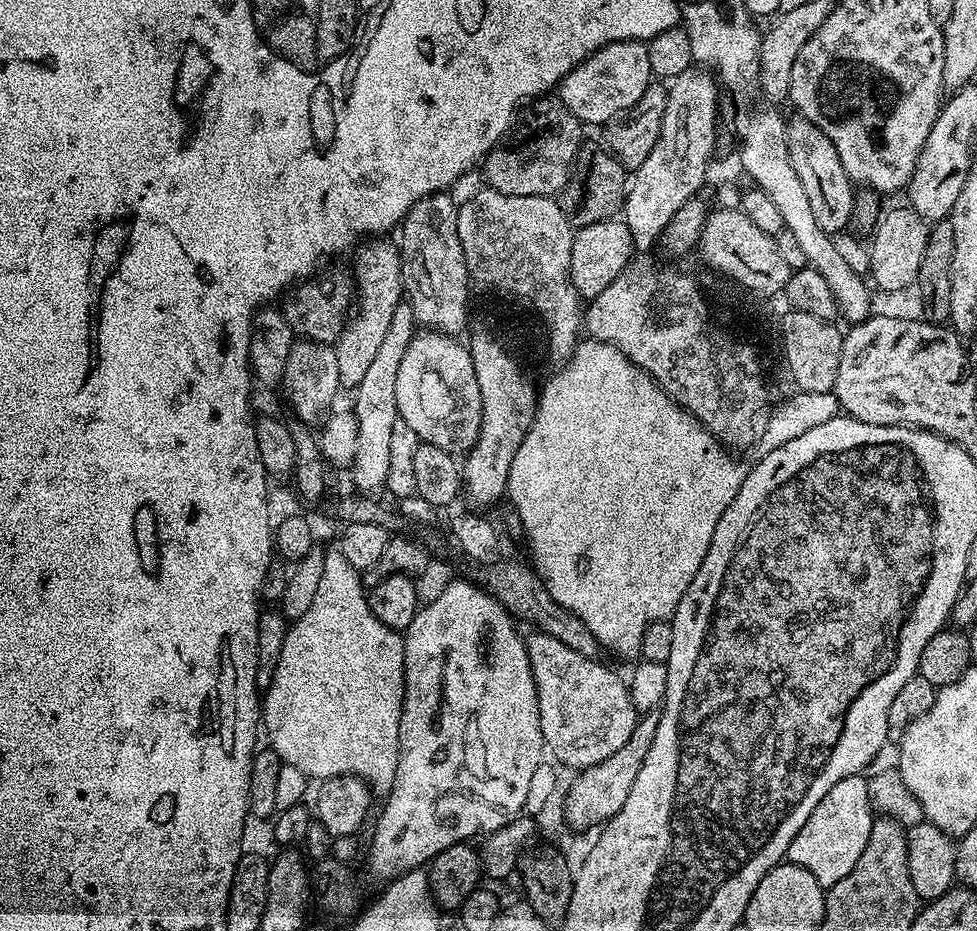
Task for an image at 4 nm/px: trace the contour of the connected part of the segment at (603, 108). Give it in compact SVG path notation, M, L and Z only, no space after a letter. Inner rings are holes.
M619 40L600 48L585 60L558 85L559 103L568 108L584 126L601 124L607 126L623 117L646 94L654 77L650 70L647 43L638 40Z

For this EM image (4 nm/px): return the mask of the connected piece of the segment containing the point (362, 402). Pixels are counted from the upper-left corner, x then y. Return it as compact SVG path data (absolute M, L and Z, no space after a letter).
M402 298L393 317L390 318L389 329L378 346L373 363L366 370L365 377L354 389L354 405L352 411L357 422L356 448L350 473L360 492L380 490L385 482L386 471L390 460L391 427L398 419L397 399L394 396L395 379L398 365L405 354L405 348L416 333L413 307L406 298Z

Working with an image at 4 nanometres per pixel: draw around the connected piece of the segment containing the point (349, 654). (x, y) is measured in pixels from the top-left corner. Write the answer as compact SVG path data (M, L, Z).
M329 547L324 553L322 566L322 582L318 582L318 590L314 594L314 602L297 620L291 621L286 638L282 642L282 654L278 654L278 662L274 676L267 692L262 696L262 728L268 731L267 743L276 751L281 762L302 770L313 781L329 780L335 776L357 776L369 789L380 798L387 797L394 786L394 774L398 770L398 754L400 753L400 719L402 718L402 702L404 701L404 638L399 631L383 625L371 612L366 595L366 585L360 581L361 573L346 558L342 558L339 547Z

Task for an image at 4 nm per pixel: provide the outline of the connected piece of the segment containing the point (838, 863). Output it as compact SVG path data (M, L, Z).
M858 775L836 781L790 842L787 863L810 870L810 874L814 874L820 887L825 890L842 882L842 878L846 878L846 874L858 866L858 858L862 858L862 850L866 850L866 842L870 842L874 813L872 800L868 797L868 784L864 779L863 775Z

